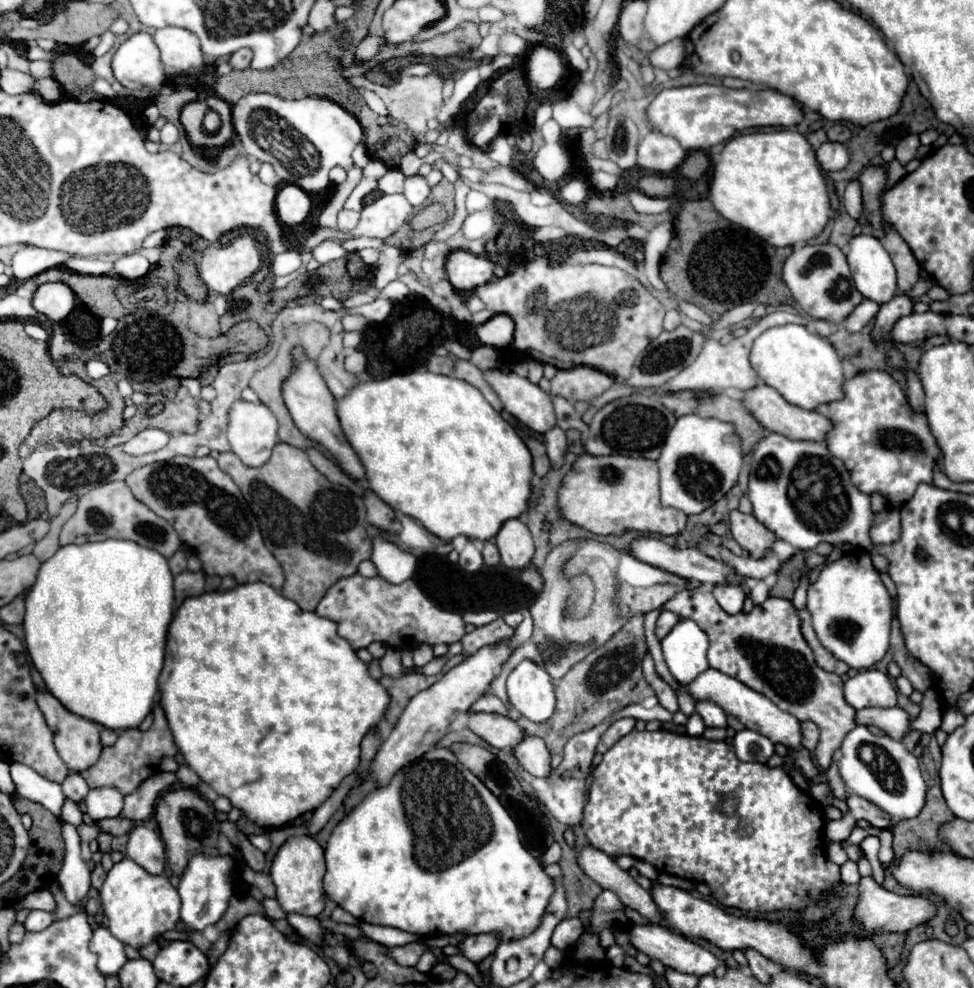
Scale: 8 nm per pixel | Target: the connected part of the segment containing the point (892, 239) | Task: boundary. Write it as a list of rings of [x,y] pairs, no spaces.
[[[888,231],[888,235],[882,239],[882,245],[890,253],[892,263],[898,271],[900,293],[908,293],[920,279],[920,263],[916,261],[910,247],[902,241],[902,237],[896,231]]]

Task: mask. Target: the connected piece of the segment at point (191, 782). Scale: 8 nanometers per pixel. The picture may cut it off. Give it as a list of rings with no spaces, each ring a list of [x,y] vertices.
[[[180,765],[180,769],[176,771],[176,777],[180,779],[180,783],[182,783],[184,787],[190,787],[190,789],[198,789],[198,785],[202,783],[200,777],[198,777],[188,765]]]

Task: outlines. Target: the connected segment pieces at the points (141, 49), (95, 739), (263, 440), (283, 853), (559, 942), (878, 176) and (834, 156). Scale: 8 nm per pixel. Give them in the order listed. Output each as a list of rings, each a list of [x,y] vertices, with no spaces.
[[[144,31],[132,33],[112,57],[114,79],[128,89],[162,89],[166,73],[152,37]]]
[[[38,691],[38,707],[48,723],[48,727],[54,733],[54,745],[56,751],[60,755],[60,759],[66,763],[66,767],[72,773],[80,773],[86,771],[88,767],[92,767],[102,753],[102,743],[100,743],[100,725],[92,723],[80,715],[70,713],[54,695],[50,695],[48,691]]]
[[[236,401],[232,405],[226,435],[228,435],[232,451],[248,467],[262,467],[264,463],[268,463],[268,459],[272,455],[272,447],[276,447],[276,443],[280,443],[280,439],[276,439],[276,417],[272,415],[272,411],[268,411],[268,407],[264,407],[264,405],[256,405],[256,403],[248,403],[248,401]]]
[[[310,837],[288,839],[276,853],[270,869],[270,877],[276,885],[276,899],[284,913],[298,913],[308,917],[318,917],[324,911],[326,895],[322,889],[324,877],[324,849]]]
[[[576,917],[564,919],[564,921],[556,927],[556,931],[554,931],[554,935],[552,935],[552,945],[554,945],[556,949],[564,951],[577,942],[583,932],[584,928],[578,927],[578,919],[576,919]]]
[[[868,167],[860,175],[862,197],[864,197],[864,215],[874,227],[880,227],[880,191],[886,185],[886,167]]]
[[[822,143],[816,151],[816,157],[824,171],[842,171],[850,163],[848,149],[842,143]]]

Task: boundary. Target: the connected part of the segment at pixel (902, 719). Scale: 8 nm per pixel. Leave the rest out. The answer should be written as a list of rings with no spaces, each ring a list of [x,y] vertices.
[[[902,707],[892,709],[860,709],[856,711],[858,725],[876,725],[890,739],[904,739],[910,733],[910,715]]]

